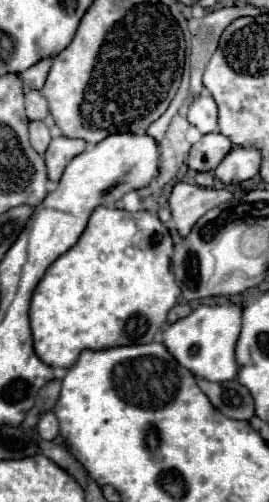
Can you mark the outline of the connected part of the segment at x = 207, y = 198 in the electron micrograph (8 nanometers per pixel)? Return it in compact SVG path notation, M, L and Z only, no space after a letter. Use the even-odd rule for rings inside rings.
M176 183L170 195L170 211L172 211L172 219L176 221L178 233L182 237L186 237L190 233L190 229L194 227L194 223L208 213L210 209L214 209L216 205L234 199L234 197L242 197L244 193L230 193L226 189L206 189L206 187L198 187L198 185L190 185L190 183Z

